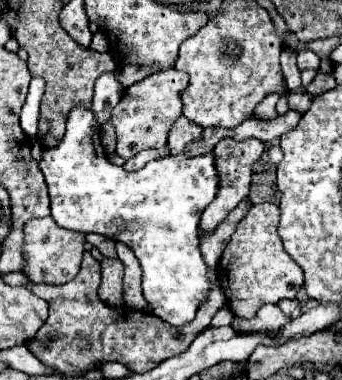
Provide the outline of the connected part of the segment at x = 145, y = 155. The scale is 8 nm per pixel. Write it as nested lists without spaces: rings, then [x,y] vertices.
[[[168,146],[158,148],[158,150],[144,150],[144,152],[138,152],[136,156],[132,156],[132,158],[124,164],[124,168],[126,168],[128,172],[134,172],[134,170],[144,168],[150,160],[158,160],[158,158],[162,158],[162,156],[166,156],[166,154],[168,154]]]

